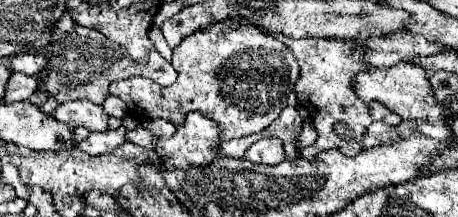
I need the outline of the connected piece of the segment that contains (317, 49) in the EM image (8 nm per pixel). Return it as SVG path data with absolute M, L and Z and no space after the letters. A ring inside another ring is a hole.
M276 34L276 40L280 40L288 50L292 50L292 54L296 56L298 64L300 64L300 78L294 86L294 92L298 96L298 102L308 110L312 124L318 132L318 140L302 150L302 158L306 160L316 160L316 156L324 150L332 150L332 148L340 148L344 154L354 156L356 152L362 150L362 134L366 132L366 128L370 126L370 122L382 120L390 126L400 124L400 118L394 112L388 112L388 108L384 108L380 102L372 102L372 104L364 104L356 92L352 90L352 76L356 76L358 72L366 70L368 64L362 58L362 50L360 48L352 48L348 42L344 40L328 40L328 38L286 38L284 34ZM336 124L342 124L346 128L350 128L354 142L348 142L344 138L340 138L334 130Z

